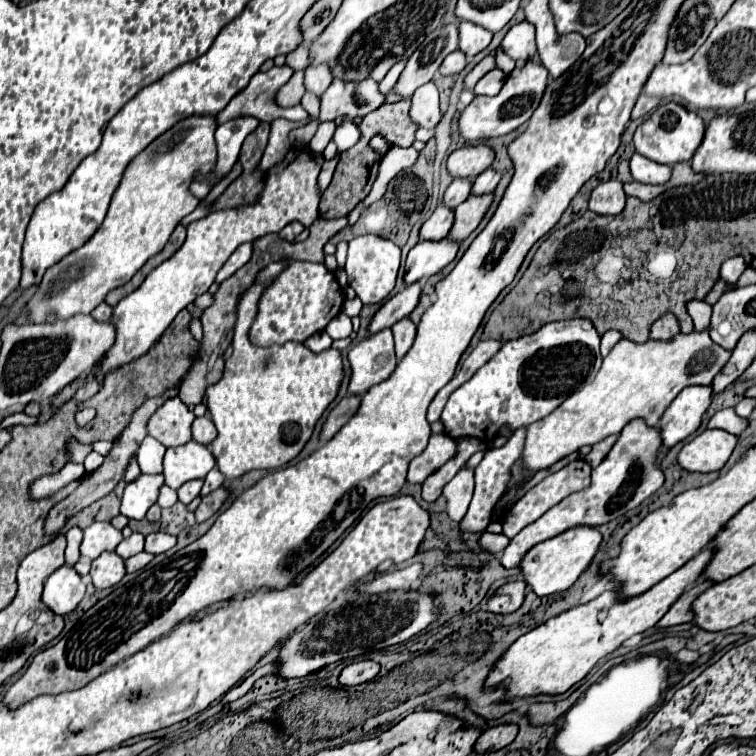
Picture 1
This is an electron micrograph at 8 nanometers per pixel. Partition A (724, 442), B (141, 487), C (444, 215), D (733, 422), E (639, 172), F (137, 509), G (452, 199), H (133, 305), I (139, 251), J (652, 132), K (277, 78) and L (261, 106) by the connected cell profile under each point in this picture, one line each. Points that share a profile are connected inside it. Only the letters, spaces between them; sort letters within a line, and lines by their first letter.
A
B F
C
D
E
G
H
I
J
K L

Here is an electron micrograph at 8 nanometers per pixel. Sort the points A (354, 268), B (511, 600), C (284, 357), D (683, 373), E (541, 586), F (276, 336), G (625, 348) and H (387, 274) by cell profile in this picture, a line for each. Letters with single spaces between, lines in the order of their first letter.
A H
B
C
D G
E
F

